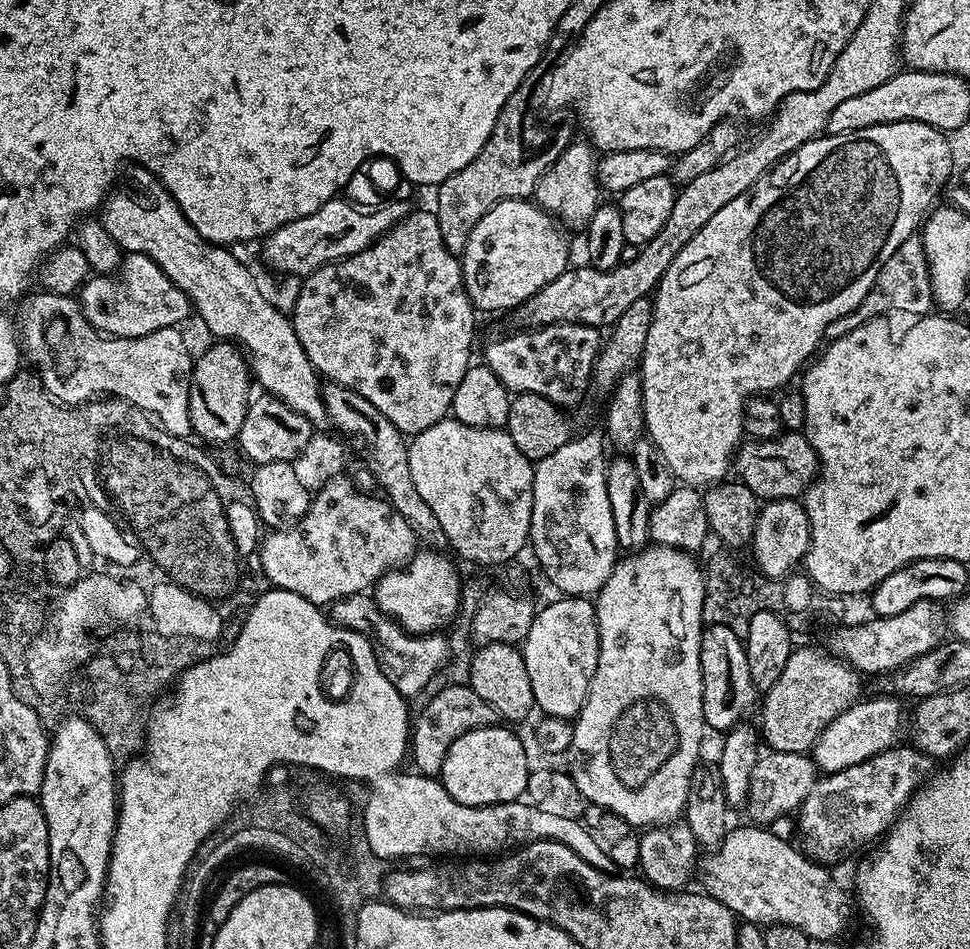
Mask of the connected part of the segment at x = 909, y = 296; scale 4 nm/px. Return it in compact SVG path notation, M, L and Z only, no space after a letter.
M914 235L906 238L906 242L902 242L902 246L898 246L898 250L890 254L890 258L886 258L882 270L878 270L878 278L874 278L874 286L870 286L860 305L850 314L830 322L824 334L829 341L833 341L850 334L850 330L862 326L868 320L887 317L887 312L909 312L912 318L919 318L929 315L933 308L930 266L926 260L924 241L919 235Z

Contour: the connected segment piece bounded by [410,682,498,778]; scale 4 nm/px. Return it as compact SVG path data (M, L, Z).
M467 683L448 684L440 688L424 704L420 713L415 713L410 728L410 760L416 763L415 771L429 778L439 777L444 765L444 755L462 734L479 728L491 728L497 723L496 712L489 704L482 702L478 694Z

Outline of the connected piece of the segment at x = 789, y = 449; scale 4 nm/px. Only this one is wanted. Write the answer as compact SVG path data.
M785 431L775 440L749 439L741 443L734 457L734 472L737 472L739 483L746 485L761 502L803 497L816 479L819 467L814 446L810 446L803 431Z

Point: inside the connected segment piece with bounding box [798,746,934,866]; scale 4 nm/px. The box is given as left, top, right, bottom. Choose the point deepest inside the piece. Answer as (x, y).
(848, 807)

